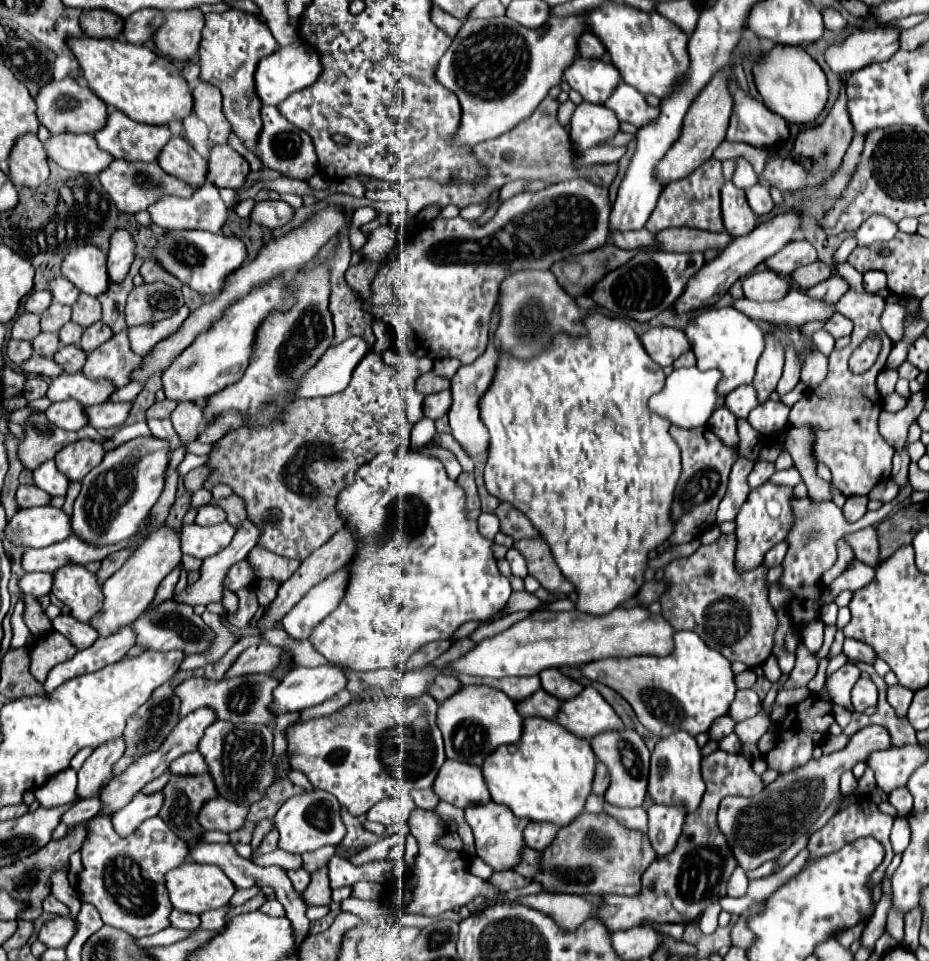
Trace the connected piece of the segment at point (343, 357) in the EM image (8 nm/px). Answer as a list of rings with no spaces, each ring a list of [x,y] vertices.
[[[358,335],[330,347],[316,367],[304,375],[304,383],[300,385],[300,391],[296,391],[296,397],[326,397],[342,391],[350,383],[352,371],[366,353],[368,343]]]

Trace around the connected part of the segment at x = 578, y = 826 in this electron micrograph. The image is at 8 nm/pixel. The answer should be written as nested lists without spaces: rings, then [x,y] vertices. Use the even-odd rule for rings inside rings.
[[[584,813],[576,823],[560,829],[552,841],[542,851],[538,873],[532,877],[534,883],[542,885],[548,893],[616,893],[634,897],[642,887],[642,873],[656,859],[656,851],[646,835],[628,831],[612,815]]]

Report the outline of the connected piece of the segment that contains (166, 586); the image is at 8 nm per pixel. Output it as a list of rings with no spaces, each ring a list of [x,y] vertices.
[[[178,565],[162,583],[160,583],[160,587],[158,587],[158,593],[156,593],[156,599],[152,601],[152,605],[154,603],[160,603],[160,601],[164,601],[164,599],[168,599],[168,597],[172,597],[172,591],[174,591],[174,585],[176,585],[176,581],[178,581],[178,575],[180,575],[180,569],[182,569],[182,565]]]

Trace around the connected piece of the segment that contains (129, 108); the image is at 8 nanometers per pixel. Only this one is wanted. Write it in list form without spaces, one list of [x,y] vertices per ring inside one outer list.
[[[70,37],[68,49],[76,55],[88,87],[106,105],[126,113],[130,119],[152,125],[182,121],[192,111],[192,91],[176,65],[168,57],[158,57],[144,45],[132,45],[120,39]]]

